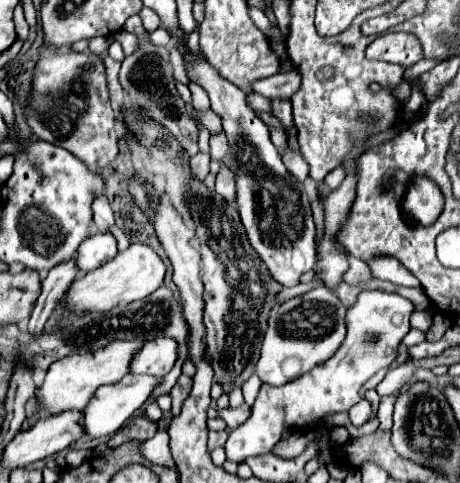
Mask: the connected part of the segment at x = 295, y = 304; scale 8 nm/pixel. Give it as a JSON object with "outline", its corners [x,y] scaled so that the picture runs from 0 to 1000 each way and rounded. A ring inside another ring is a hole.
{"outline":[[[704,590],[609,631],[583,660],[570,735],[557,752],[561,781],[587,797],[617,797],[722,739],[722,731],[739,718],[739,706],[748,706],[752,644],[757,636],[739,623],[739,615]]]}

